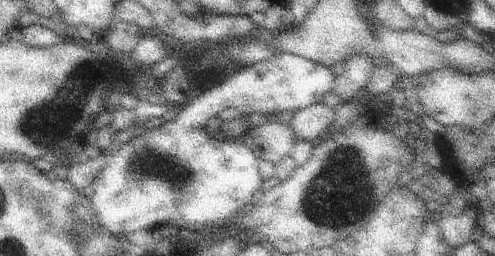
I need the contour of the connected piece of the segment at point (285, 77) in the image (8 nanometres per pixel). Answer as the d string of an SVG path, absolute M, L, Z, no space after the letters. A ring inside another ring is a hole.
M257 26L253 36L271 48L271 56L267 60L245 66L243 70L235 72L231 78L221 82L217 88L209 88L207 92L197 96L187 108L175 110L177 114L175 120L133 136L127 144L123 144L117 150L103 152L105 166L91 182L87 196L93 204L95 218L99 220L101 228L107 234L127 236L139 230L157 230L159 226L175 226L177 230L187 228L189 232L211 228L211 226L217 226L219 220L225 220L225 218L229 220L233 214L245 212L251 204L253 194L257 194L257 190L267 188L269 182L261 178L255 156L241 142L209 138L205 132L207 120L215 118L215 114L223 112L225 108L235 108L235 110L245 108L245 110L251 110L253 114L263 114L267 118L275 118L279 114L291 116L293 112L307 108L311 104L323 104L323 96L327 92L335 92L337 76L331 74L331 68L327 66L315 64L311 60L287 54L287 52L279 52L273 44L275 36L271 36L263 26Z

